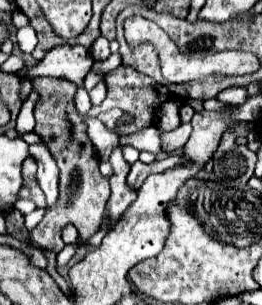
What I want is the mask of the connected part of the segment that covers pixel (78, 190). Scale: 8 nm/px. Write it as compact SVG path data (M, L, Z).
M35 77L33 89L39 93L35 101L35 133L43 139L59 165L59 199L57 207L53 207L53 211L45 211L43 221L33 231L29 231L27 239L39 249L59 253L65 247L61 241L61 229L67 223L77 227L83 241L87 241L99 229L101 215L111 191L109 181L99 173L97 147L87 137L85 119L75 111L75 85L53 77Z

